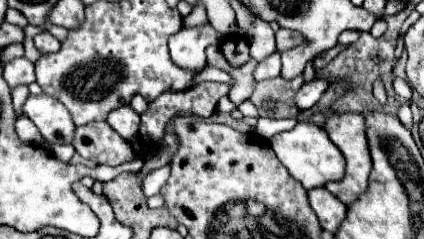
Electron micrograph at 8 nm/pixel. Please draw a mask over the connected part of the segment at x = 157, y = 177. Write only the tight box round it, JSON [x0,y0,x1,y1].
[142,166,168,196]

